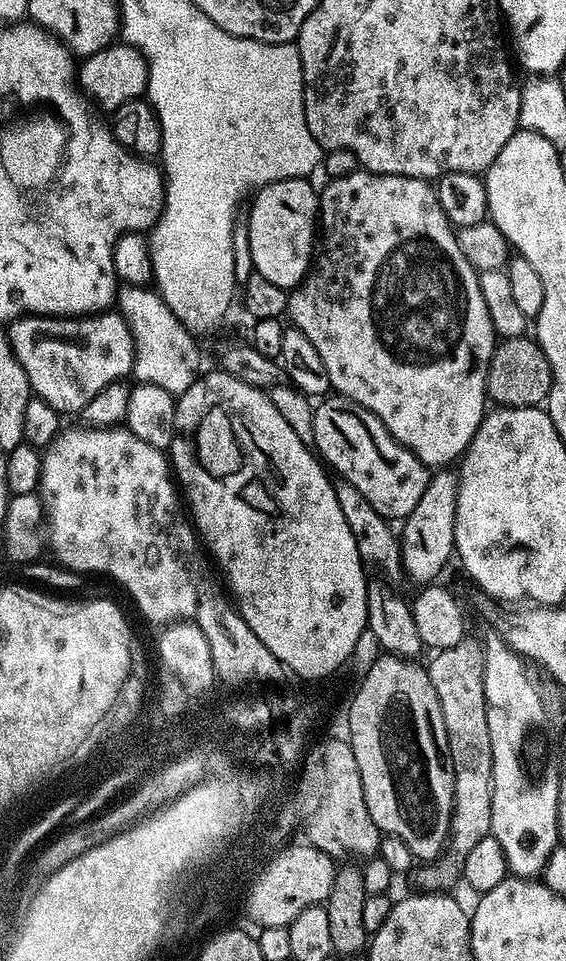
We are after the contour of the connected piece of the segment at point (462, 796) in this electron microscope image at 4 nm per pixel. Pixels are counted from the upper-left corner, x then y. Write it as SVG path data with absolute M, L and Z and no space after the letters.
M465 638L454 646L439 649L432 661L427 661L428 677L434 686L434 694L438 694L438 702L442 706L442 722L446 722L446 738L448 739L448 757L452 759L454 774L454 794L452 795L452 826L442 855L415 869L416 880L424 890L448 890L455 880L462 876L464 859L482 838L492 831L490 810L492 809L492 747L490 746L490 726L486 718L488 703L484 697L484 646L478 639Z

